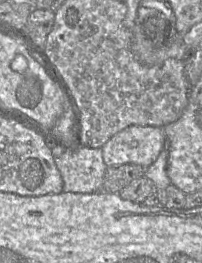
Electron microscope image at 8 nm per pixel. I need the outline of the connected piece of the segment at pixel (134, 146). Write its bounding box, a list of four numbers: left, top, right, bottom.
[102,125,165,168]

